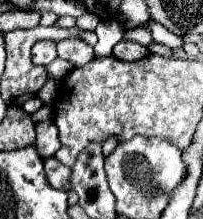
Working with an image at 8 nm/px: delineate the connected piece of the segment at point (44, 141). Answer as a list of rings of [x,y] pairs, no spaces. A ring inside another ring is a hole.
[[[43,121],[35,125],[35,133],[37,133],[37,151],[39,155],[45,157],[53,157],[53,153],[59,149],[59,137],[57,137],[57,127],[53,125],[53,121]]]

